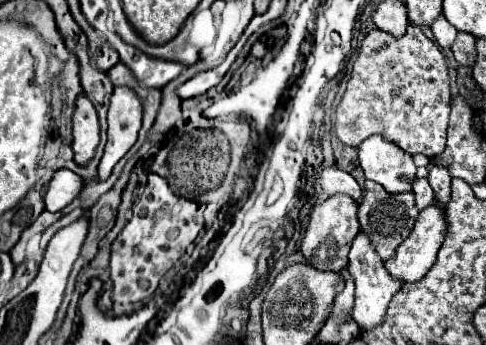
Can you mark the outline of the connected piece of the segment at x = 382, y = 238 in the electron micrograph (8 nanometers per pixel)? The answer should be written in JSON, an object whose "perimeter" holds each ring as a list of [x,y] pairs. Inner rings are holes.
{"perimeter":[[[372,180],[364,182],[364,196],[358,208],[358,220],[362,230],[370,236],[370,242],[374,244],[374,250],[382,260],[388,260],[394,256],[398,244],[410,234],[414,228],[414,222],[418,218],[418,208],[414,206],[414,196],[412,192],[402,192],[402,194],[388,194],[380,184],[374,184]]]}

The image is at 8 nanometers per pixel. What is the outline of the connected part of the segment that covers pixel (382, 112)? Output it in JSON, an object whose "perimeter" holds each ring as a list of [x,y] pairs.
{"perimeter":[[[410,24],[402,38],[392,38],[390,34],[374,28],[366,34],[360,44],[358,58],[348,80],[346,94],[336,108],[336,136],[348,146],[360,146],[362,140],[374,134],[382,134],[394,144],[398,144],[408,154],[436,156],[446,146],[446,124],[450,116],[450,84],[446,58],[434,40],[426,38],[420,26]]]}

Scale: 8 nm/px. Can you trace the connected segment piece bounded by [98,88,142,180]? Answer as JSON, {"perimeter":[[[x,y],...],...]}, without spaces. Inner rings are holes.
{"perimeter":[[[114,88],[108,108],[108,144],[98,168],[100,180],[106,180],[118,160],[134,146],[142,126],[142,100],[130,88]]]}

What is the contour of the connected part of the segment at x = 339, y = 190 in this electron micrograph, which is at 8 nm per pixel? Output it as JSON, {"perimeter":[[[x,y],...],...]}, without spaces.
{"perimeter":[[[324,168],[322,170],[322,176],[320,176],[320,184],[322,184],[322,190],[328,194],[328,196],[334,196],[334,194],[346,194],[354,200],[358,200],[362,196],[362,190],[358,186],[358,182],[344,170],[338,170],[338,168]]]}

